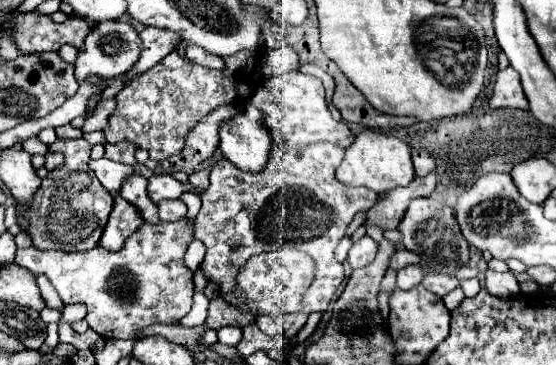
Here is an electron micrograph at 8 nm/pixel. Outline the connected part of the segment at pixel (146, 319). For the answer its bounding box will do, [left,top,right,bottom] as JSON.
[16,220,194,340]

